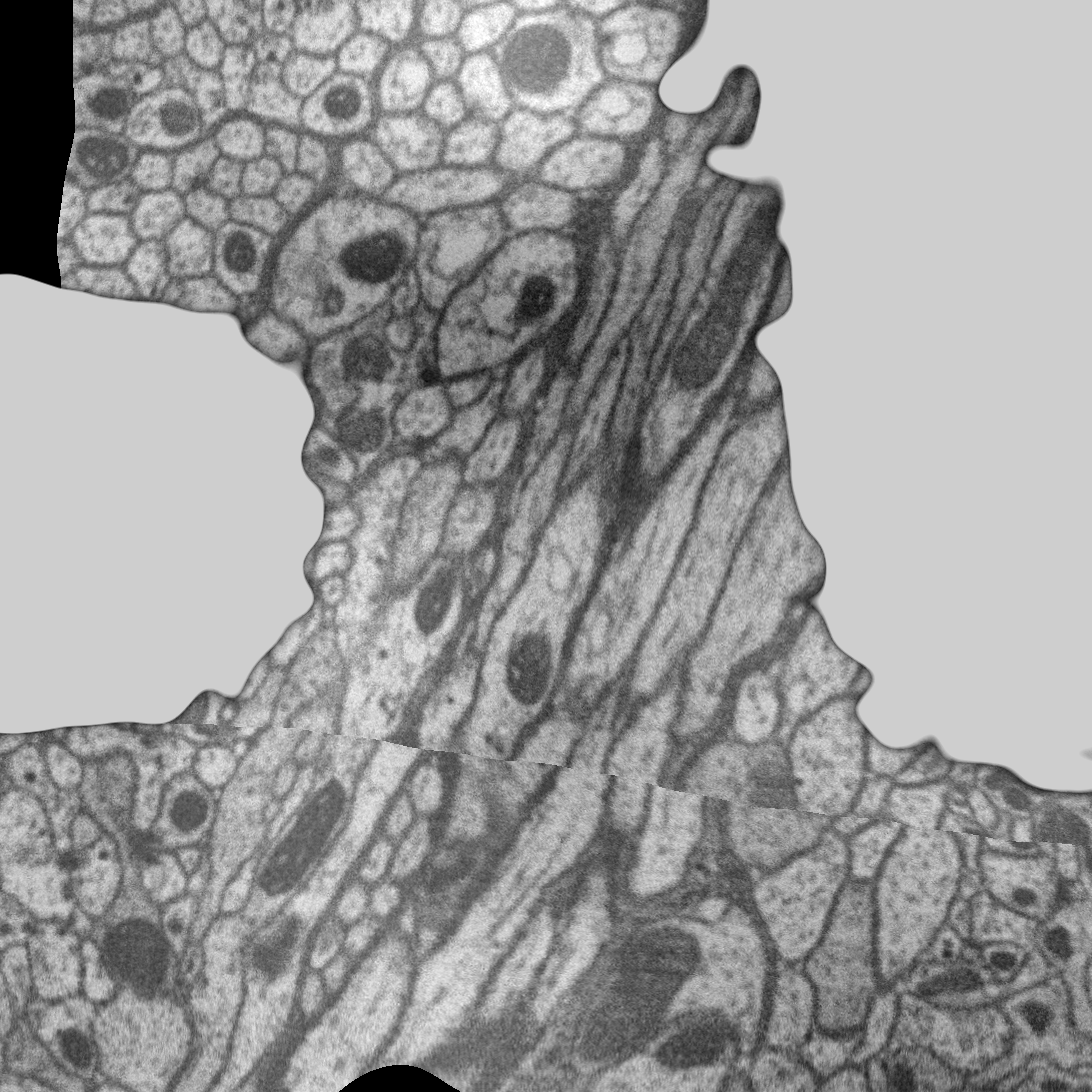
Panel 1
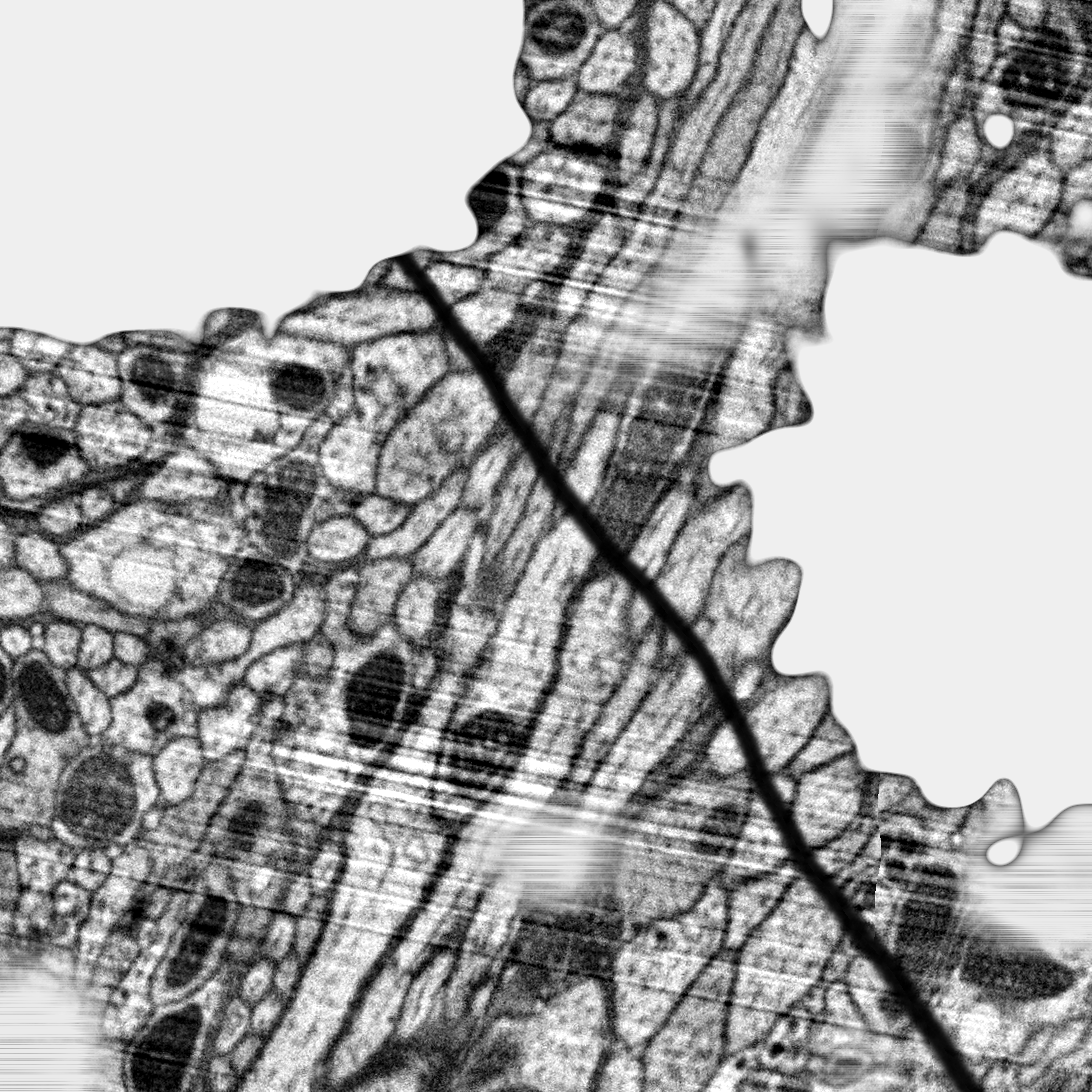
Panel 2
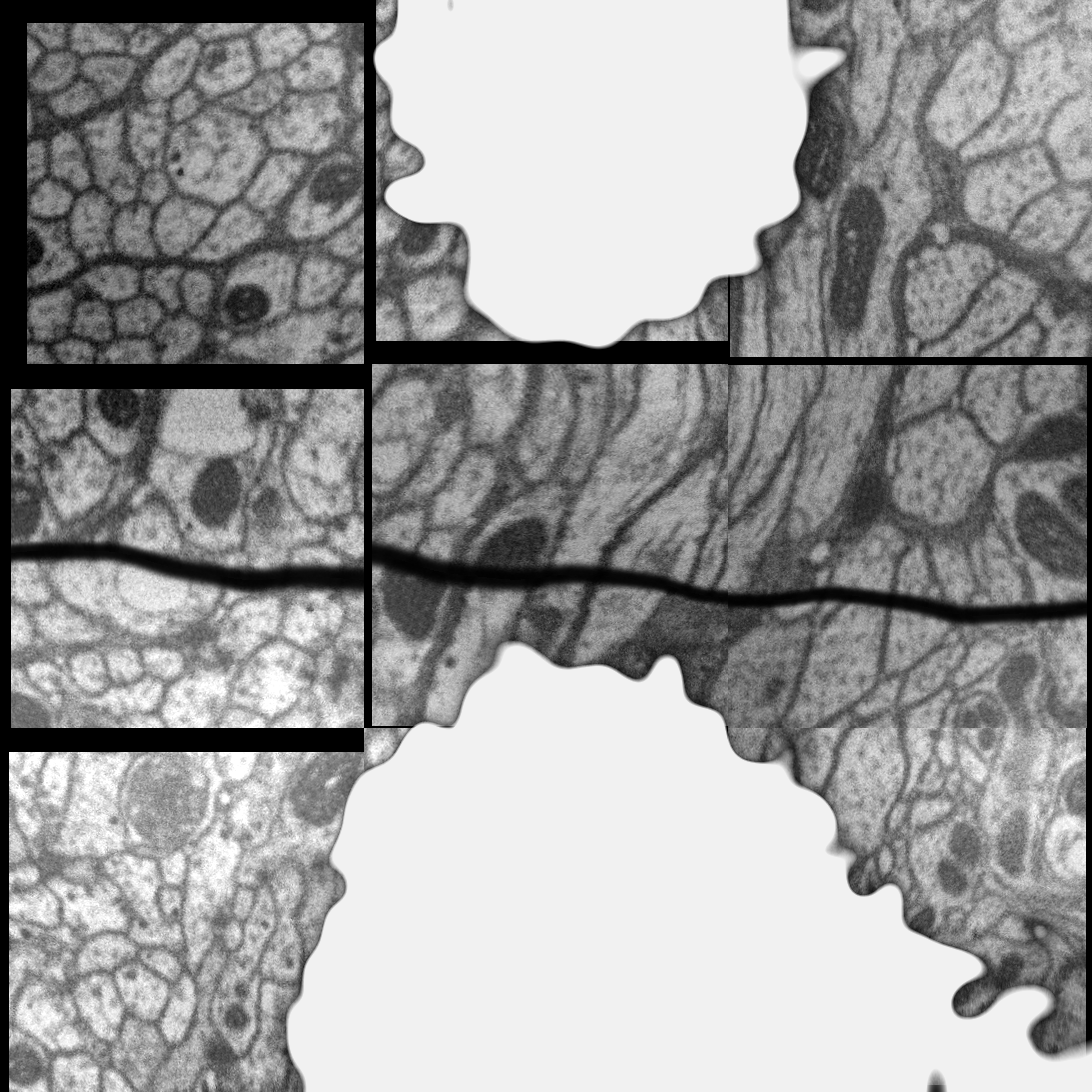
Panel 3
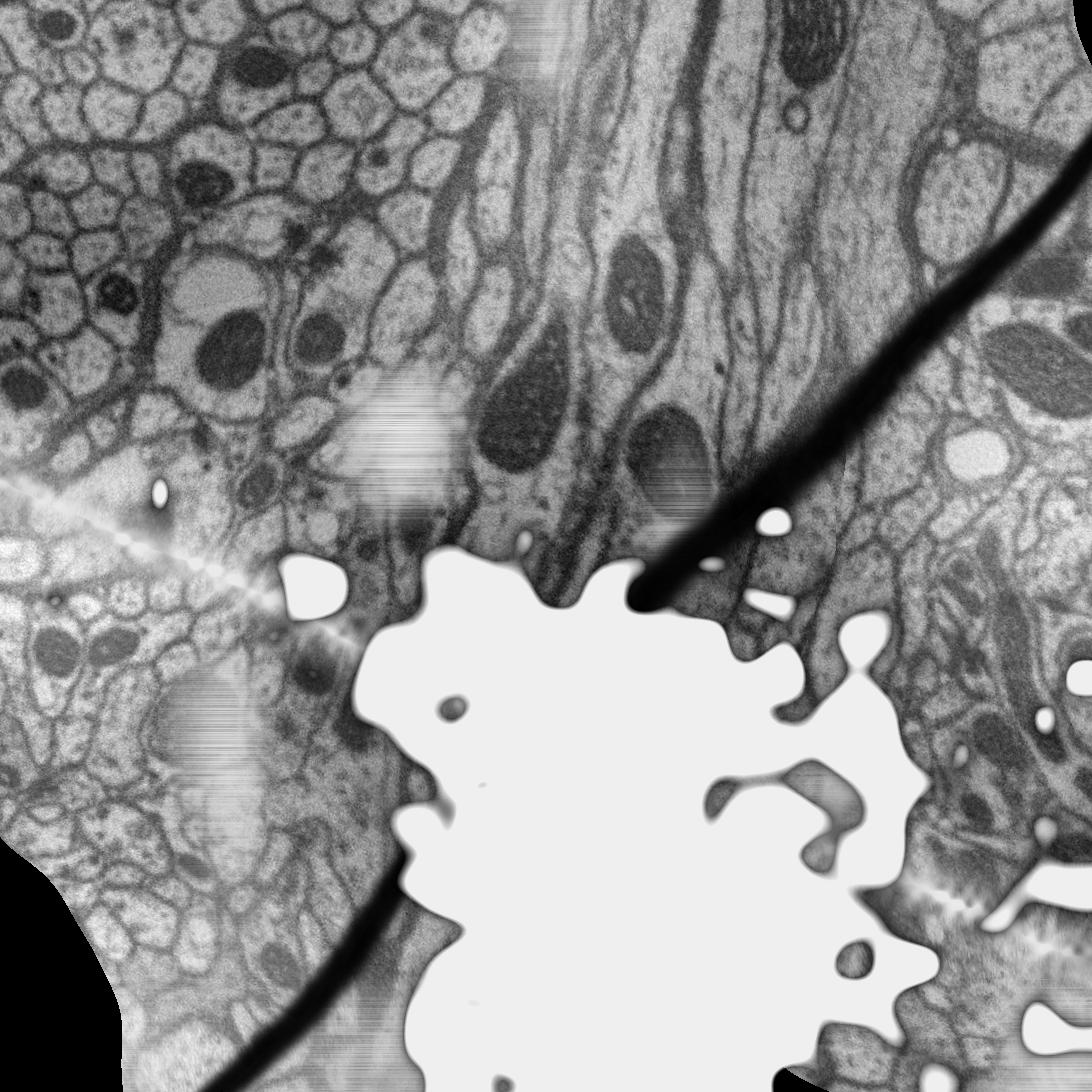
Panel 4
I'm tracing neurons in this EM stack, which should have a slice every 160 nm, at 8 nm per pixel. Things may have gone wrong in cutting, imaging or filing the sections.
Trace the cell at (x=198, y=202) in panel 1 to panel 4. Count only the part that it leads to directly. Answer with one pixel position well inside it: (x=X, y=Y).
(x=44, y=251)

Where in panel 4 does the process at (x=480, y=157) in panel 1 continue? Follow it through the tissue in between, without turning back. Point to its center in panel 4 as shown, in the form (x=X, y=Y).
(x=325, y=170)

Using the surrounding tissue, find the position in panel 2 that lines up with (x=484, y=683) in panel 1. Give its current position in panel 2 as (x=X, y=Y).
(x=424, y=784)

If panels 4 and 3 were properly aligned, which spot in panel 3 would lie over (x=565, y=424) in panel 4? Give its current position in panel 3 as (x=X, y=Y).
(x=563, y=543)

